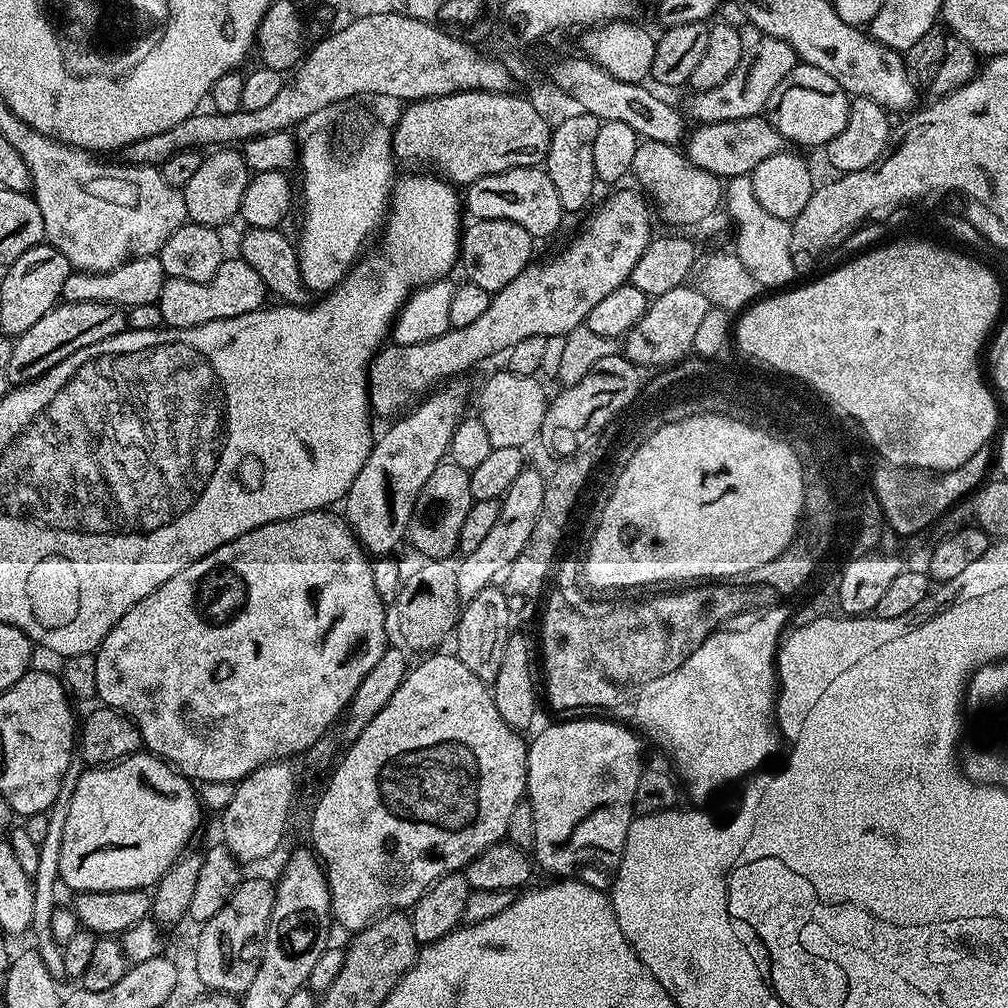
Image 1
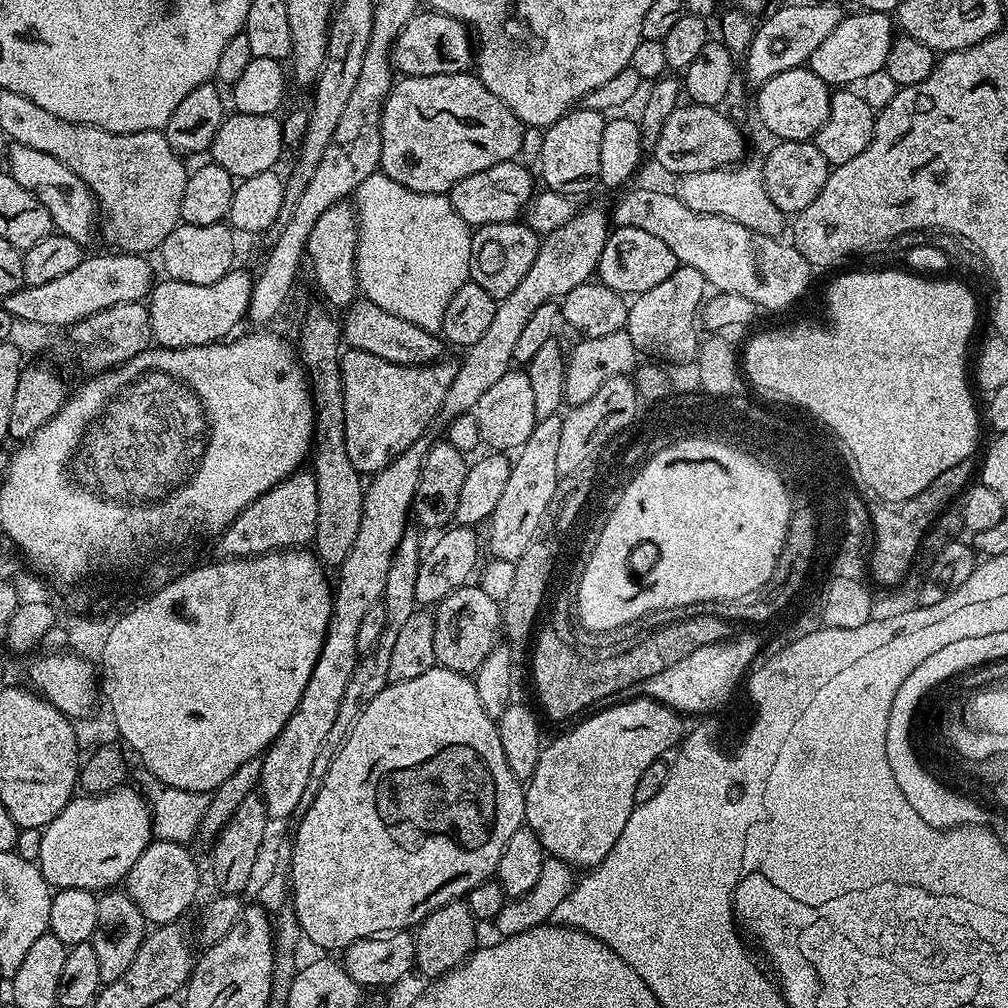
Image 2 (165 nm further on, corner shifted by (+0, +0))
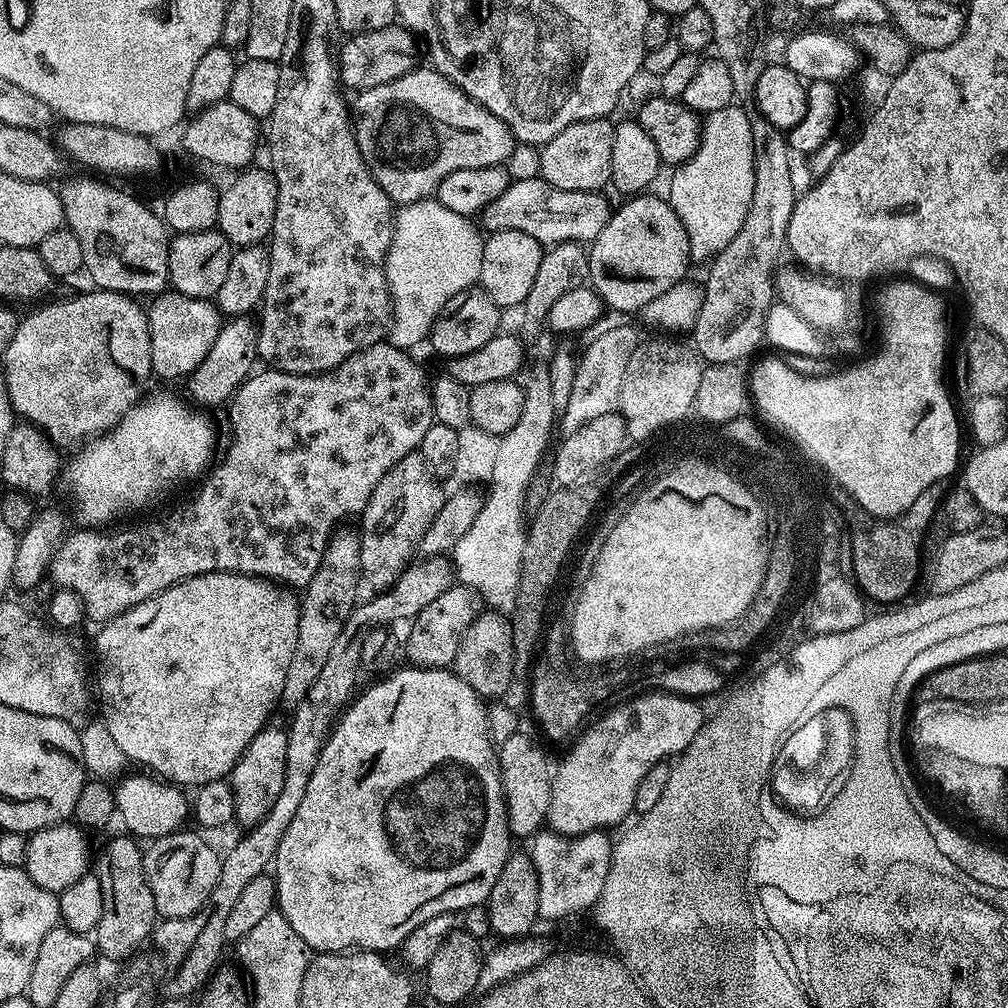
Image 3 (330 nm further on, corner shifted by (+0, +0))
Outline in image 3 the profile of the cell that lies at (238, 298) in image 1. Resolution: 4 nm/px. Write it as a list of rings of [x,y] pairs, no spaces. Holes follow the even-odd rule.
[[[165,290],[151,301],[152,305],[147,305],[148,329],[150,330],[150,354],[152,355],[152,370],[157,377],[164,380],[176,380],[179,376],[183,378],[191,377],[202,358],[210,354],[210,346],[214,346],[214,338],[218,338],[220,325],[222,323],[222,313],[212,300],[199,300],[184,296],[175,290]]]

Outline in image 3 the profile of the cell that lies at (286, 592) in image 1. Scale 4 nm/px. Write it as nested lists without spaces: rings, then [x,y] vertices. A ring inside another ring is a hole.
[[[211,572],[205,576],[195,576],[183,580],[165,592],[159,592],[151,600],[138,602],[121,616],[107,621],[104,628],[96,636],[96,652],[100,655],[100,688],[98,684],[98,700],[104,703],[102,719],[110,730],[111,736],[118,742],[133,765],[145,764],[157,777],[177,786],[192,784],[199,786],[215,780],[224,780],[232,771],[232,767],[244,755],[246,746],[269,723],[268,715],[277,711],[282,685],[286,682],[286,670],[290,670],[290,660],[294,658],[294,650],[298,646],[298,618],[300,617],[300,601],[293,589],[262,576],[243,576],[240,572]]]

